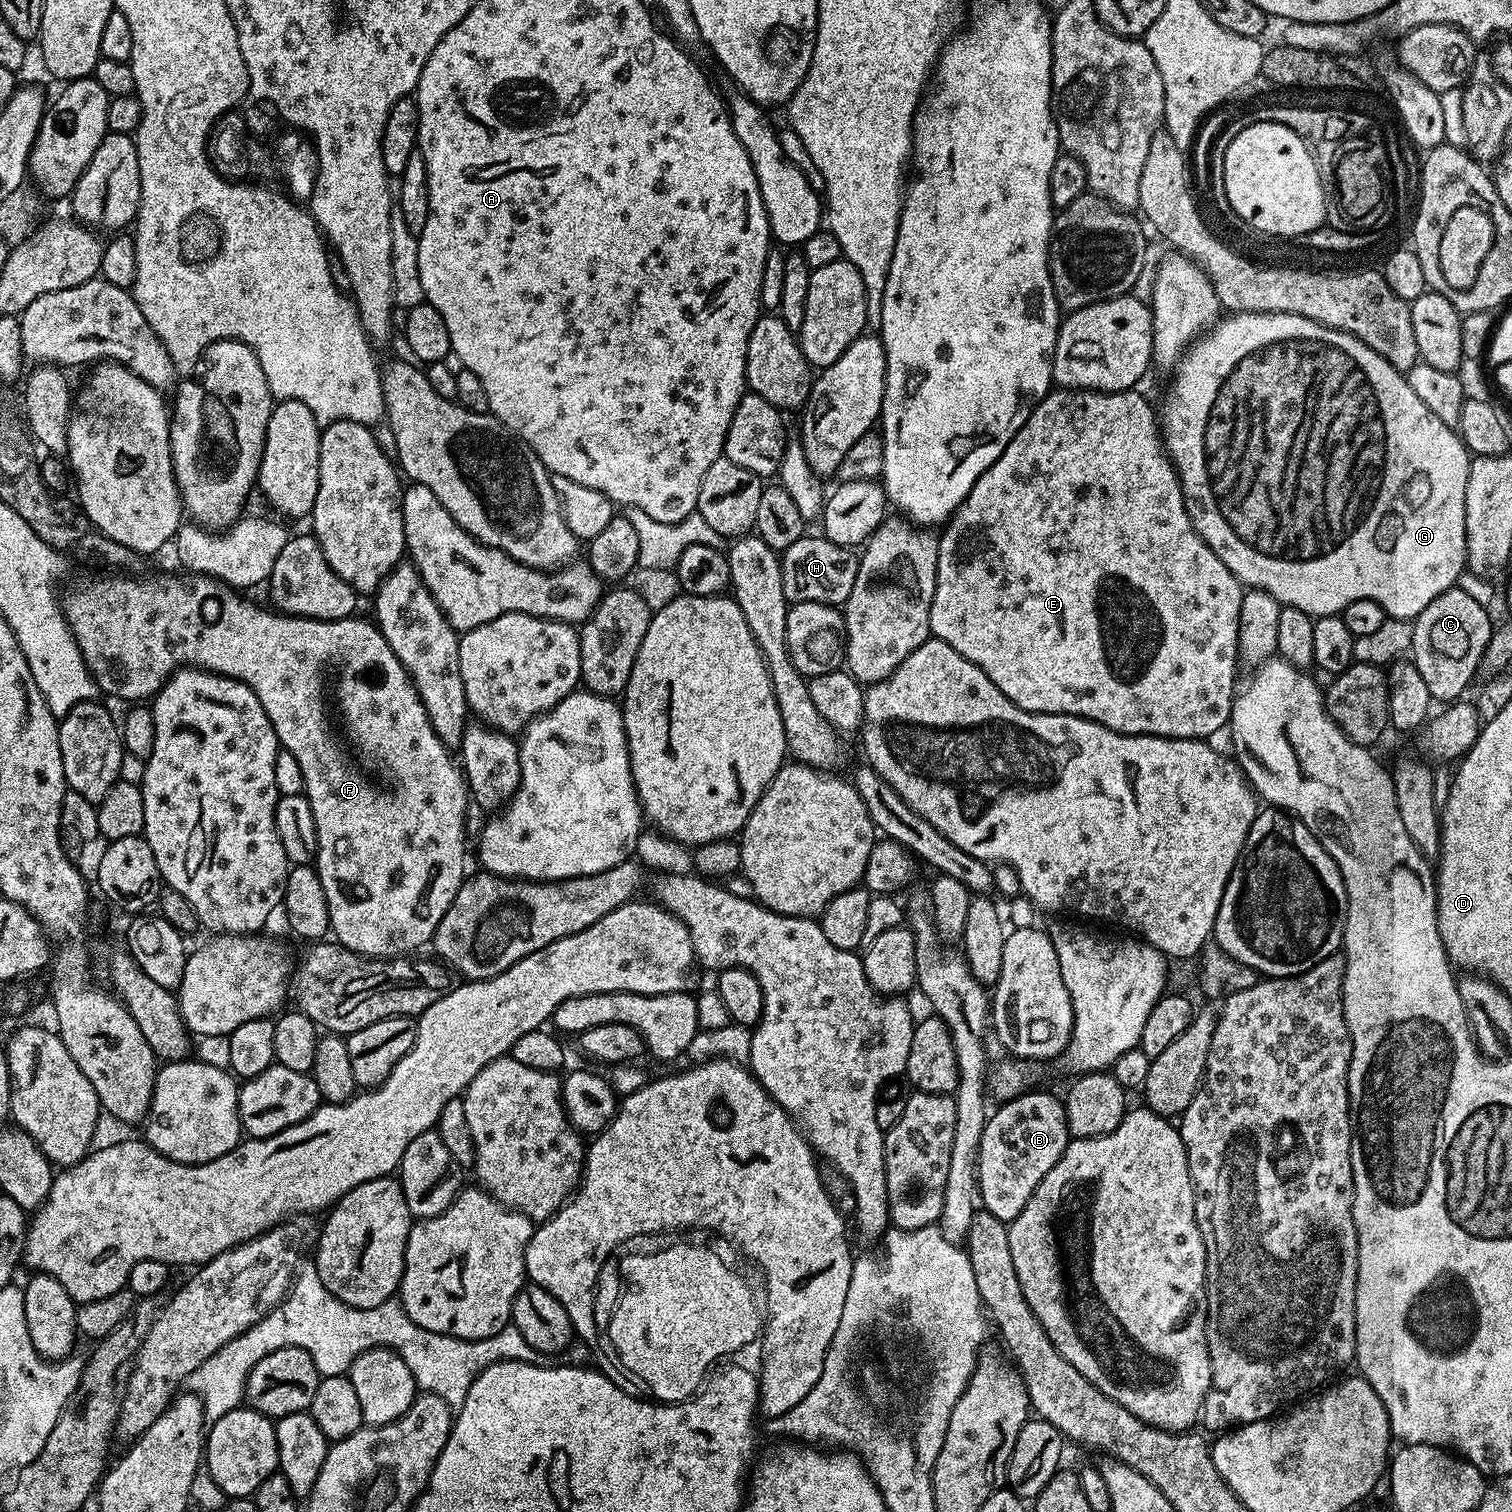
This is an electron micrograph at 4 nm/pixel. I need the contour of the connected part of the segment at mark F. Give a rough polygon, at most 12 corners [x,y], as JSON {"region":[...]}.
{"region":[[210,575],[63,597],[101,693],[241,680],[302,766],[335,943],[463,886],[468,782],[371,619]]}

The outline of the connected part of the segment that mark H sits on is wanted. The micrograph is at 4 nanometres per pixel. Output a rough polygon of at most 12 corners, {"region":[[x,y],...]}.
{"region":[[806,534],[780,556],[789,605],[843,606],[860,561]]}

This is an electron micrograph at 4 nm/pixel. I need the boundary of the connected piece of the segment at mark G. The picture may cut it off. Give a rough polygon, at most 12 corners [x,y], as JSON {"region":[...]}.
{"region":[[1298,314],[1158,408],[1194,530],[1313,618],[1457,587],[1470,453]]}

